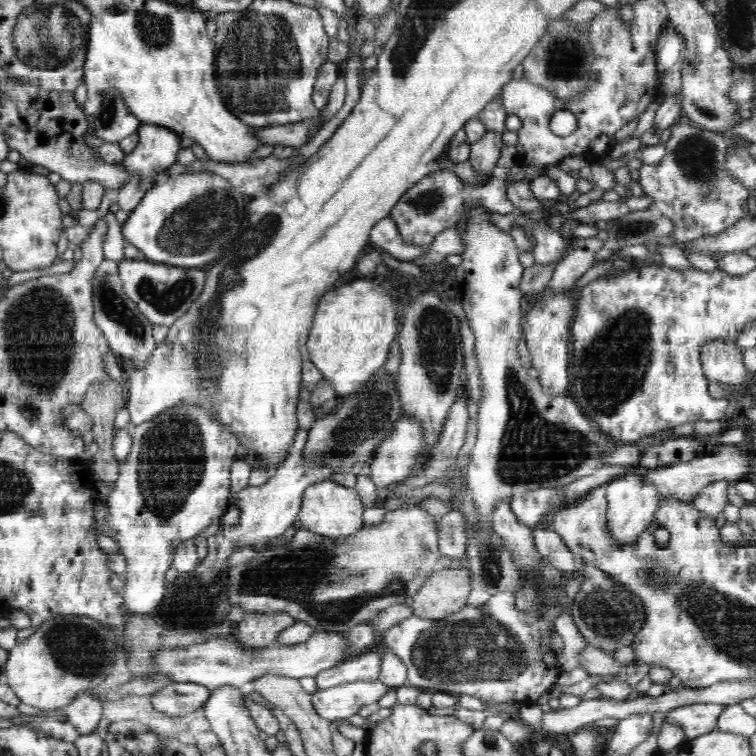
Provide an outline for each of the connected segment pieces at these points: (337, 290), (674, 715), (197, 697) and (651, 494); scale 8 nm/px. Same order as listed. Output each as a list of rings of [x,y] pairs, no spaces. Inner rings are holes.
[[[374,277],[355,279],[345,285],[333,287],[318,301],[305,353],[319,368],[323,379],[333,385],[338,396],[344,398],[362,392],[374,373],[384,367],[390,354],[390,346],[397,338],[398,312],[395,299],[390,297],[390,293]]]
[[[694,703],[666,712],[664,721],[678,723],[686,739],[712,732],[716,729],[718,718],[725,708],[723,704]]]
[[[172,682],[155,692],[150,700],[156,711],[172,717],[183,717],[202,708],[210,698],[211,691],[211,688],[203,684]]]
[[[635,466],[606,484],[608,508],[606,510],[606,529],[618,544],[633,543],[655,520],[656,511],[661,502],[658,489],[640,479],[638,473],[645,469]]]

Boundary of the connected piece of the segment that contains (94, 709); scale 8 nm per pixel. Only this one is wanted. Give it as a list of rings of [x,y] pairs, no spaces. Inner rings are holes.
[[[88,689],[80,691],[67,705],[67,720],[78,729],[80,736],[93,732],[99,726],[103,715],[103,702]]]

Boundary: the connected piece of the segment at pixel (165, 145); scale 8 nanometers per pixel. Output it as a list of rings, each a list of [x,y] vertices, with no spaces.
[[[142,124],[138,128],[138,144],[130,154],[125,155],[122,162],[131,177],[115,193],[121,210],[131,213],[146,192],[163,178],[163,173],[172,168],[172,164],[177,162],[181,140],[182,137],[164,126]]]

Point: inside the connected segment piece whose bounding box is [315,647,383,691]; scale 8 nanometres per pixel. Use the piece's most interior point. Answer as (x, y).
(366, 666)

